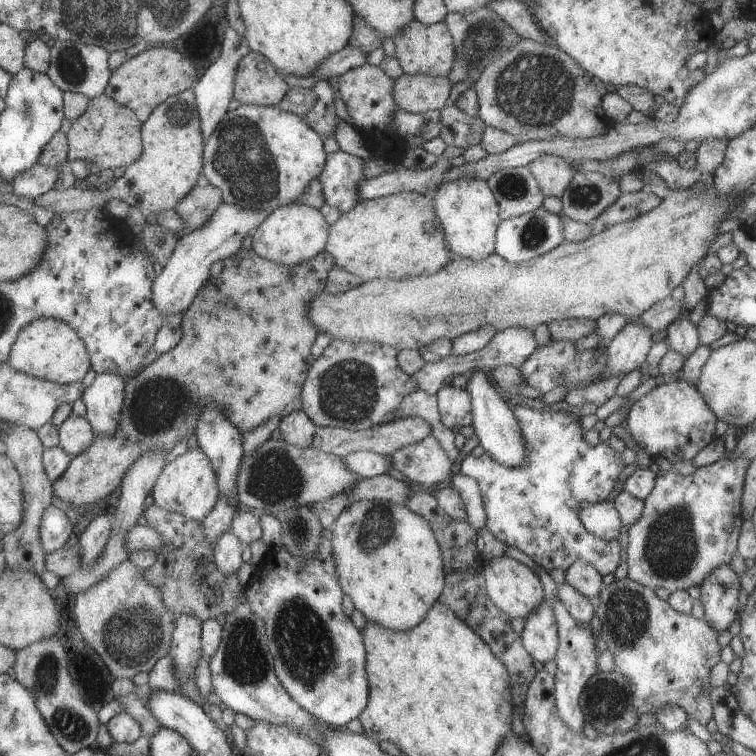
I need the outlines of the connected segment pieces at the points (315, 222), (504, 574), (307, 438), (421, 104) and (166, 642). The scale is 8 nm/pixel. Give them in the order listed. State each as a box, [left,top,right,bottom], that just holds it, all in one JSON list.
[[251,203,329,266],[483,554,545,619],[279,411,317,447],[394,73,452,113],[72,558,176,679]]

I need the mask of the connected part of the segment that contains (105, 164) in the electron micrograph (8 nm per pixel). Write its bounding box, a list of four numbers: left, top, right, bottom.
[67,93,143,168]

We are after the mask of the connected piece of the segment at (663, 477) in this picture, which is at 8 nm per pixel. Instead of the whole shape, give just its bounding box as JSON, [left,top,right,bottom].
[626,457,750,592]

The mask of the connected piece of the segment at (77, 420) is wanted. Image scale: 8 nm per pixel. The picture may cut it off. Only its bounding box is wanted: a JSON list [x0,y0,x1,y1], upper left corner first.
[59,413,96,457]

